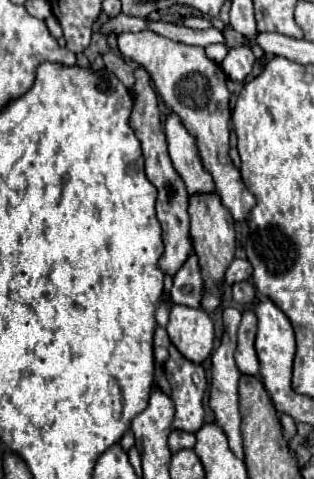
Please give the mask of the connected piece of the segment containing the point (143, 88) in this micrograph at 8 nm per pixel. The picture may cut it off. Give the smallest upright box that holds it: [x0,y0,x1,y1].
[129,68,193,276]

